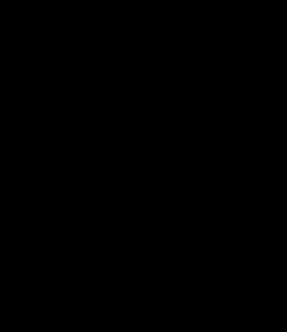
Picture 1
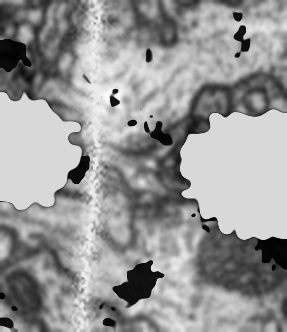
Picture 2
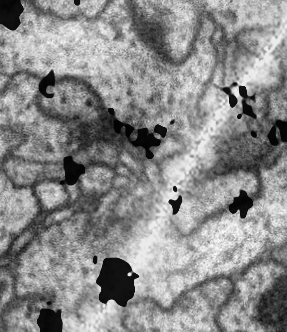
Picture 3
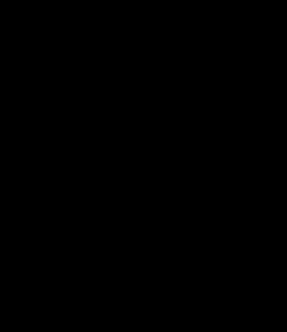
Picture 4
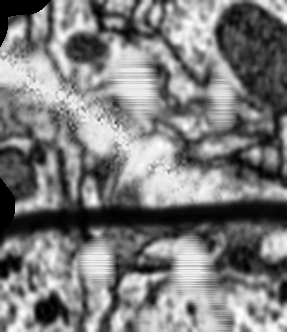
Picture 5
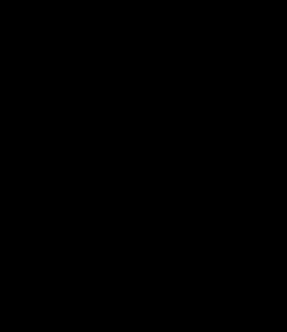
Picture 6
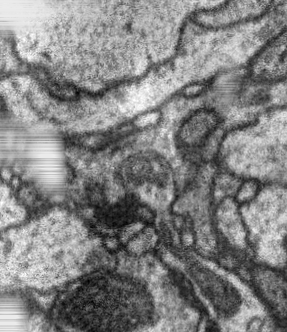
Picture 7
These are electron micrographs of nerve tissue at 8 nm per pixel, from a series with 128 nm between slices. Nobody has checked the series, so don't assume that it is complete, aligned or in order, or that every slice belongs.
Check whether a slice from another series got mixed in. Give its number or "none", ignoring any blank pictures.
5

